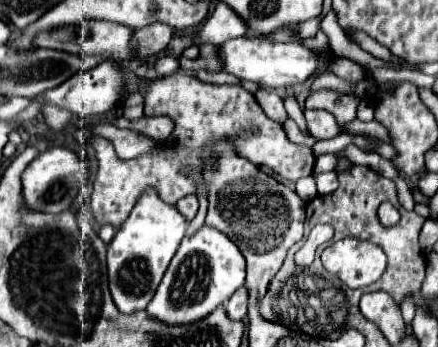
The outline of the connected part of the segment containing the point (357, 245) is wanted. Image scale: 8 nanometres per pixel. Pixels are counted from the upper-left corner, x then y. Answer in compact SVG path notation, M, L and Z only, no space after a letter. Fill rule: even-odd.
M344 238L326 248L326 270L350 288L364 288L376 282L386 270L386 254L380 246L356 238Z

